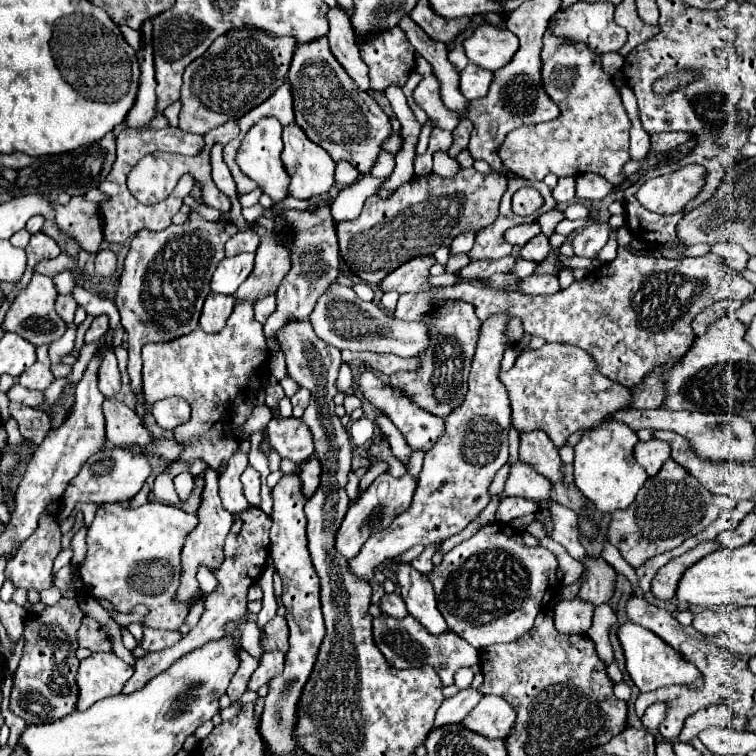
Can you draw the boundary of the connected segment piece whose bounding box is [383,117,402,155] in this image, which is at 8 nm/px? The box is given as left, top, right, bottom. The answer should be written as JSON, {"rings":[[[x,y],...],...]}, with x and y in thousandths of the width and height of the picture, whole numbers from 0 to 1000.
{"rings":[[[516,155],[516,163],[519,165],[520,176],[519,179],[508,188],[507,198],[511,201],[524,205],[532,193],[530,184],[530,165],[525,156]]]}

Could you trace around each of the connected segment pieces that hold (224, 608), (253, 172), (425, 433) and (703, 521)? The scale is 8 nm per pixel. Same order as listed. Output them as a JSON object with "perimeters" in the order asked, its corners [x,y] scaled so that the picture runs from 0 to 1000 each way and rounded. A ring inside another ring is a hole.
{"perimeters":[[[[331,671],[323,679],[310,681],[310,694],[307,694],[307,700],[299,710],[299,721],[296,721],[299,739],[296,739],[294,750],[283,758],[291,776],[272,790],[272,808],[265,816],[265,824],[251,837],[246,837],[233,853],[228,853],[222,858],[214,858],[214,861],[206,861],[206,864],[196,864],[196,866],[180,872],[177,893],[164,906],[161,917],[169,919],[175,914],[183,914],[185,909],[190,909],[196,903],[196,898],[204,898],[206,893],[217,890],[228,877],[233,877],[233,872],[249,866],[259,856],[267,856],[267,851],[275,851],[280,845],[291,845],[296,840],[296,827],[299,824],[317,821],[325,813],[325,798],[328,798],[325,784],[328,784],[331,774],[336,774],[341,769],[341,763],[349,753],[349,745],[354,739],[354,731],[357,731],[357,710],[354,710],[357,692],[360,692],[357,684],[347,673],[339,673],[339,671]]],[[[347,157],[344,163],[339,163],[328,173],[328,179],[325,179],[325,184],[317,192],[315,205],[312,205],[312,216],[323,226],[323,231],[328,231],[333,239],[339,239],[341,247],[347,250],[347,255],[360,261],[362,271],[373,269],[381,261],[384,237],[381,237],[381,229],[376,226],[376,216],[370,210],[373,197],[376,197],[376,192],[373,192],[373,165],[365,157]]],[[[481,491],[481,493],[474,499],[474,517],[476,517],[476,522],[479,522],[484,530],[489,530],[500,544],[505,544],[505,546],[529,567],[529,573],[534,575],[537,586],[540,586],[548,597],[553,597],[553,594],[561,597],[561,599],[569,597],[571,589],[577,586],[577,581],[587,573],[587,554],[582,554],[582,552],[577,552],[577,549],[561,544],[561,541],[553,538],[550,533],[545,533],[545,528],[540,528],[532,515],[508,507],[508,504],[505,504],[500,496],[495,496],[492,491]]],[[[884,607],[876,623],[857,631],[857,639],[852,639],[852,644],[844,649],[836,671],[810,679],[804,716],[820,726],[828,745],[844,750],[860,737],[886,729],[910,710],[921,708],[910,700],[934,700],[942,692],[937,681],[944,673],[942,657],[944,655],[926,642],[923,634],[915,634],[905,618],[892,612],[892,607]]]]}

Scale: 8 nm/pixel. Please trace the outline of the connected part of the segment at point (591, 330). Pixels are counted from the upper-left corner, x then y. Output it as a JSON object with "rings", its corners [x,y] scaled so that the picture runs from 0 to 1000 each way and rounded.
{"rings":[[[820,300],[815,306],[817,313],[817,337],[812,345],[799,348],[788,356],[783,356],[770,372],[759,372],[751,382],[743,382],[733,390],[693,390],[693,388],[669,388],[669,385],[651,385],[638,380],[635,374],[611,374],[611,377],[595,377],[595,380],[571,380],[566,385],[556,388],[534,388],[526,396],[524,411],[519,414],[526,422],[556,422],[563,425],[566,419],[579,417],[579,406],[593,396],[611,396],[627,403],[630,417],[635,425],[643,425],[653,414],[675,414],[677,419],[690,422],[693,438],[709,446],[738,454],[754,454],[772,464],[778,464],[791,483],[791,491],[802,496],[804,501],[825,509],[825,512],[841,512],[862,488],[892,480],[918,451],[918,438],[913,433],[915,422],[931,409],[939,406],[944,398],[952,396],[976,396],[984,398],[997,388],[997,377],[981,369],[971,356],[960,353],[950,337],[929,337],[915,343],[868,343],[868,340],[849,340],[839,337],[831,324],[836,321],[837,311],[831,300]]]}

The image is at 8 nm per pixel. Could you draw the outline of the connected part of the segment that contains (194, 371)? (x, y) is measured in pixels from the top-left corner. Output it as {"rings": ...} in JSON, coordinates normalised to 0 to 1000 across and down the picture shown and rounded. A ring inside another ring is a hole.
{"rings":[[[320,398],[312,401],[307,417],[302,419],[302,427],[288,440],[270,440],[265,435],[254,438],[251,443],[243,443],[238,448],[230,448],[228,454],[198,454],[188,459],[188,496],[190,496],[190,522],[196,533],[206,533],[209,528],[220,525],[241,525],[254,538],[254,554],[249,560],[230,567],[230,578],[235,586],[243,589],[238,610],[251,612],[257,607],[270,607],[278,620],[291,620],[294,612],[299,612],[315,594],[316,583],[299,573],[296,561],[304,553],[296,553],[307,545],[307,533],[315,522],[323,522],[323,515],[328,515],[328,507],[336,496],[349,496],[349,483],[354,478],[354,456],[347,440],[347,427],[336,422],[336,401]]]}

